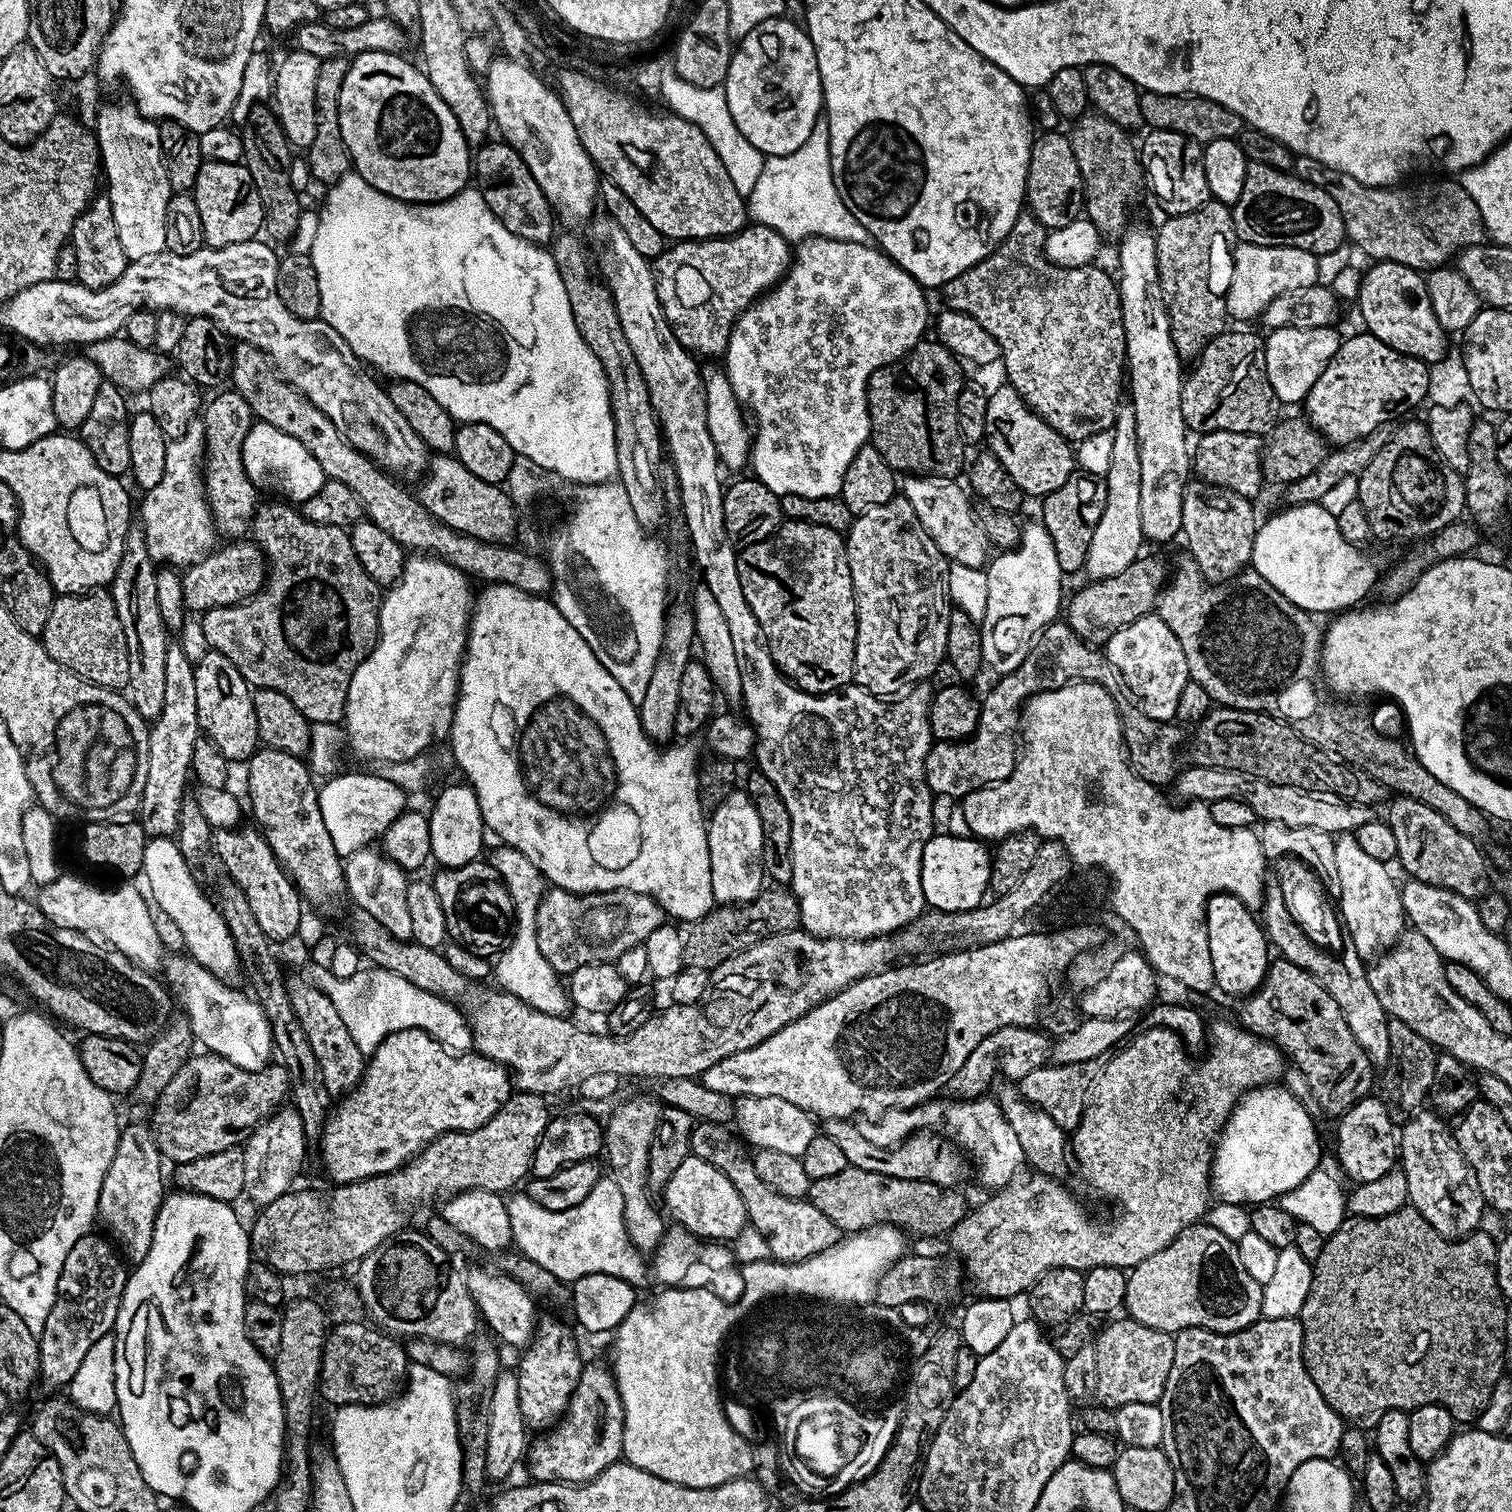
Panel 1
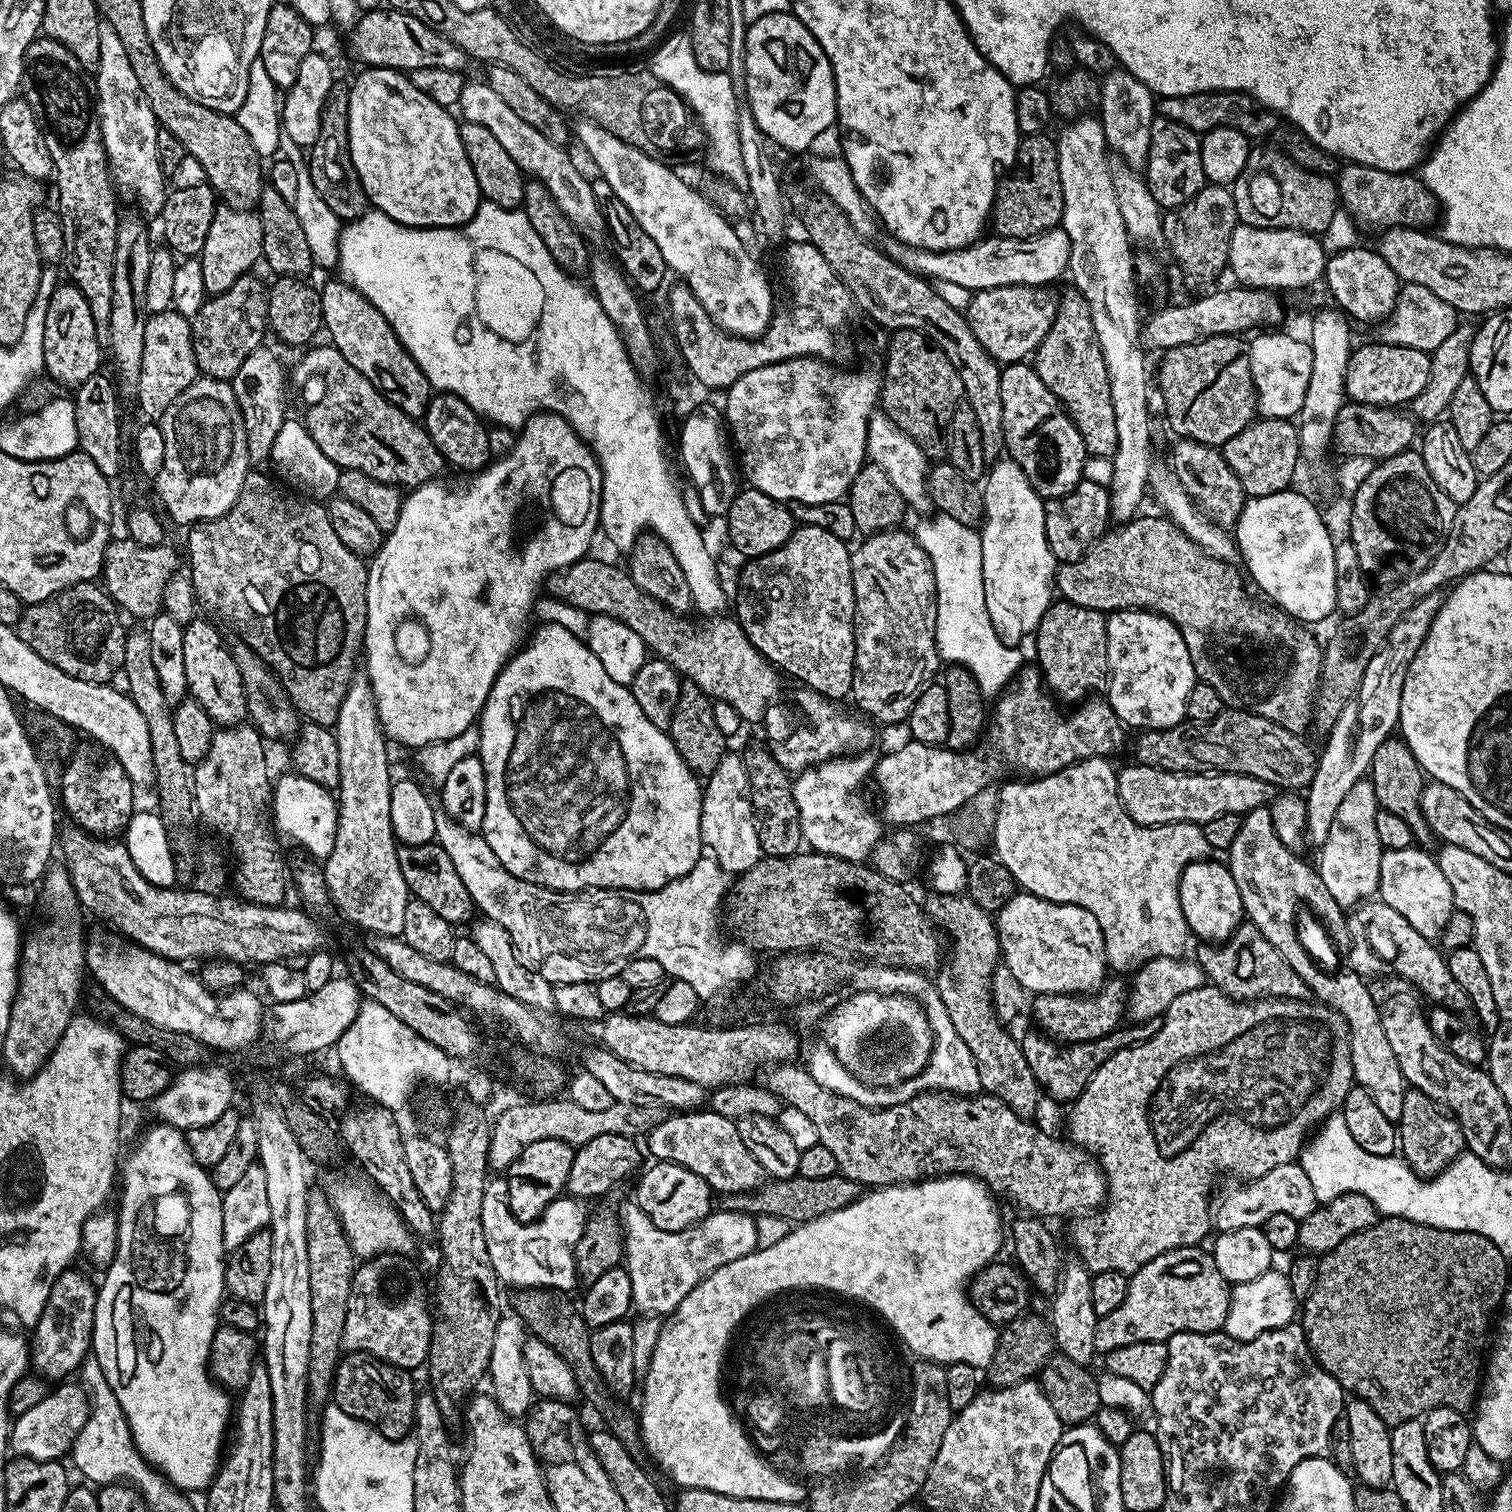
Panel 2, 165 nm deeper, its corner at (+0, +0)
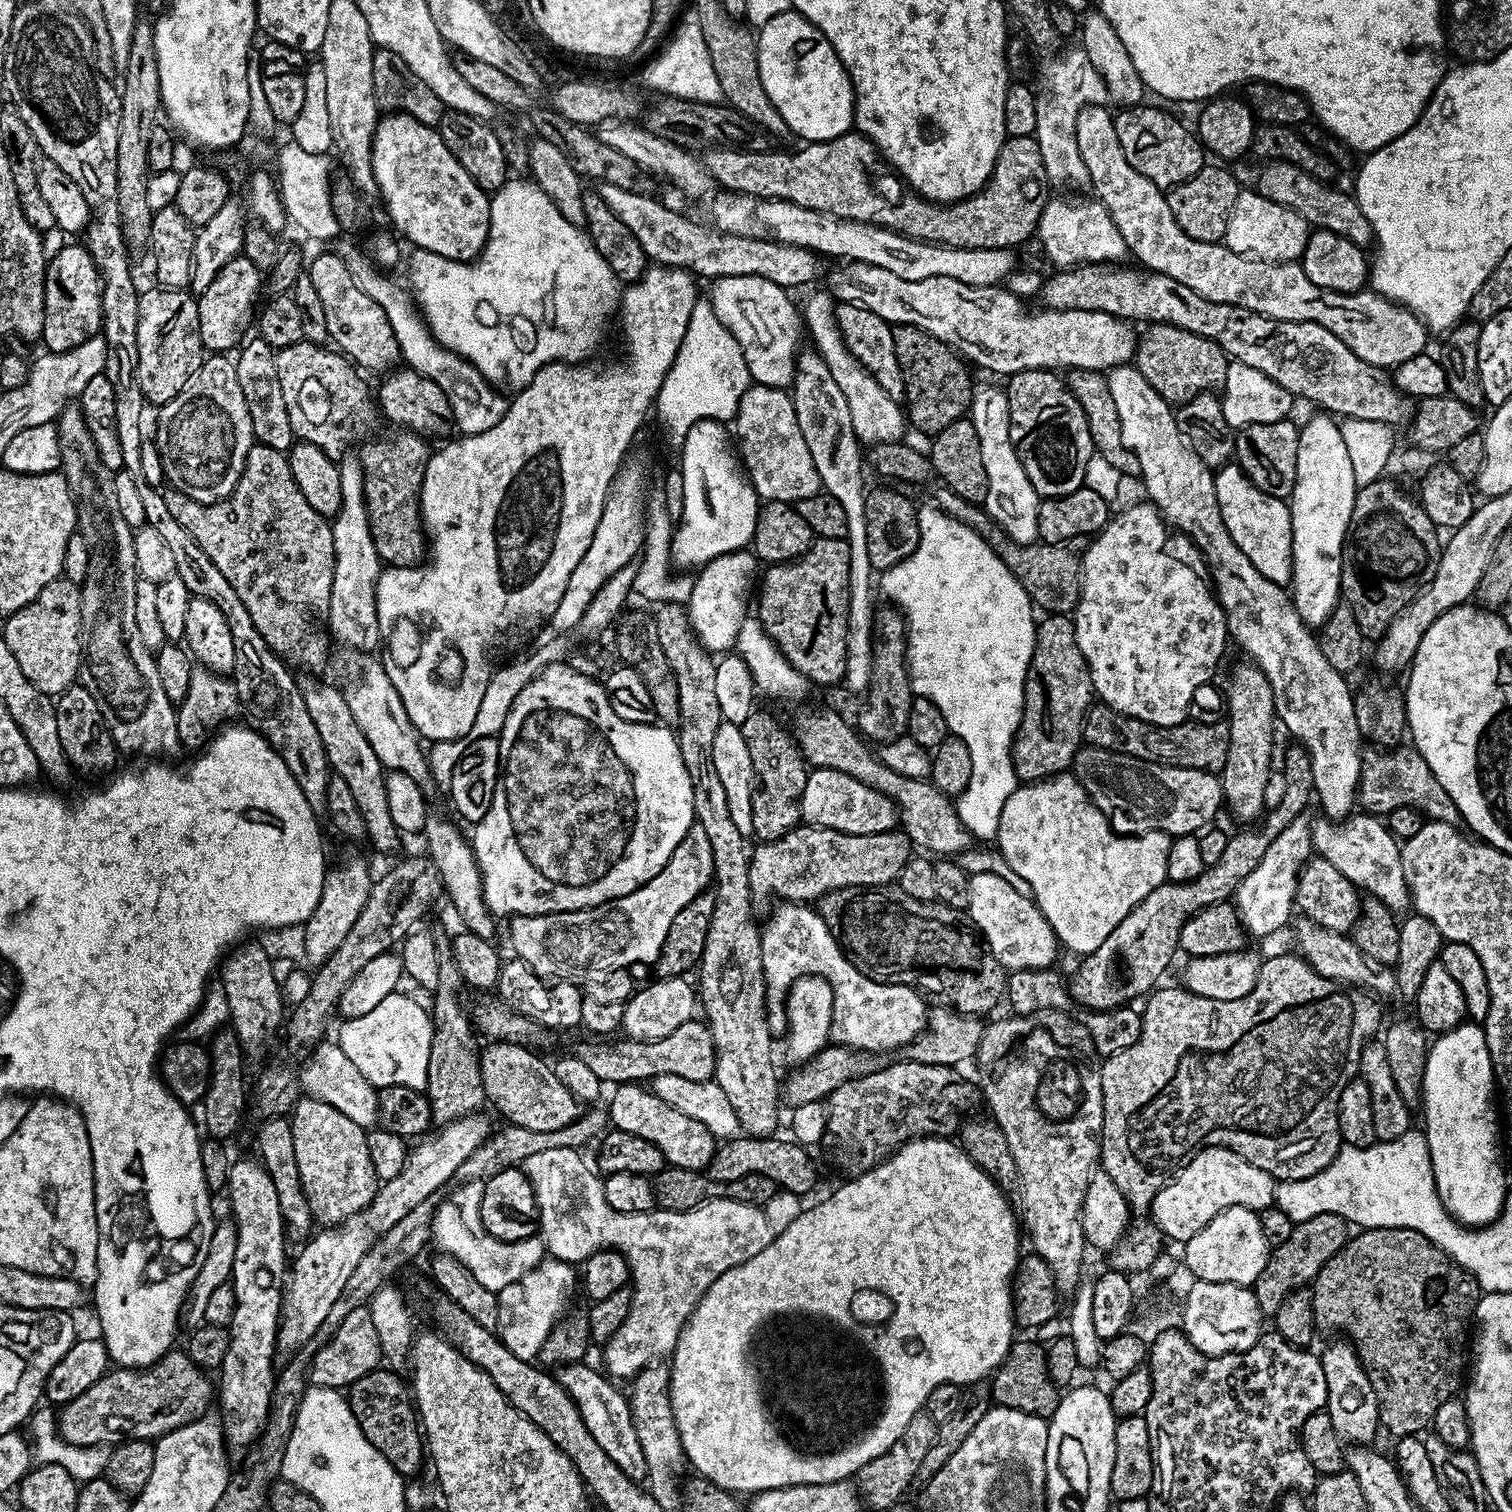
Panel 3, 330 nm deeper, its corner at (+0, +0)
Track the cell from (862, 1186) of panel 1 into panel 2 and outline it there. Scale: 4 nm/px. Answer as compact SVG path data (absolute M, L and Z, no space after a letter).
M797 1174L785 1180L765 1182L752 1192L727 1193L720 1206L723 1211L746 1212L756 1218L776 1215L797 1225L822 1218L822 1214L834 1214L834 1210L842 1210L842 1206L848 1206L861 1195L862 1186L858 1182L839 1174L826 1178L806 1178Z

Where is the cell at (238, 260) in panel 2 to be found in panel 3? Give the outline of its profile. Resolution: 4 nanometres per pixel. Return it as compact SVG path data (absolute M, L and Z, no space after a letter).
M239 254L222 266L210 286L198 296L198 330L209 353L231 353L231 348L235 349L245 339L244 331L248 328L248 319L251 316L253 319L252 303L260 284L262 288L262 272L250 262L250 258Z

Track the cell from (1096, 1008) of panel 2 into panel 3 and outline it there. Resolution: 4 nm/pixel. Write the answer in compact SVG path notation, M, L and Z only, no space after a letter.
M1295 747L1288 748L1284 752L1282 771L1286 778L1286 794L1282 798L1282 802L1278 802L1278 806L1267 809L1266 815L1259 822L1253 823L1251 826L1241 827L1244 828L1241 832L1234 833L1225 842L1220 857L1213 864L1211 861L1197 879L1188 881L1168 880L1159 884L1110 932L1106 941L1102 942L1102 946L1087 953L1081 959L1083 960L1082 964L1075 970L1074 976L1072 978L1070 976L1068 980L1069 992L1079 1007L1092 1008L1096 1011L1121 1008L1133 1003L1132 1000L1138 996L1142 998L1153 991L1160 982L1158 980L1171 964L1174 954L1177 955L1180 932L1185 922L1194 913L1205 909L1206 906L1229 901L1235 895L1237 886L1249 876L1250 870L1254 870L1258 866L1259 860L1269 849L1270 842L1274 842L1274 838L1278 838L1278 834L1282 834L1282 830L1286 830L1286 826L1290 826L1290 822L1299 820L1305 815L1304 807L1308 804L1308 795L1311 797L1314 792L1312 787L1312 760L1308 756L1307 748Z

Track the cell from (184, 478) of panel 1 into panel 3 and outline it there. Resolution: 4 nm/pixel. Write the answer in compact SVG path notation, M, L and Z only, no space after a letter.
M224 354L209 355L202 366L182 386L182 390L170 402L159 409L160 417L156 420L156 449L162 458L164 479L171 487L192 500L203 504L213 504L216 500L225 500L236 488L238 478L244 469L246 454L252 448L254 437L250 410L246 406L246 398L242 394L242 386L238 386L238 374L235 363Z

